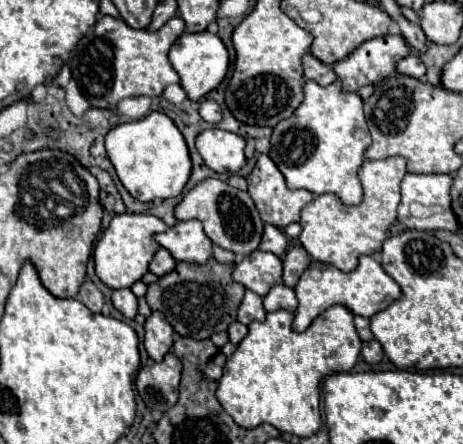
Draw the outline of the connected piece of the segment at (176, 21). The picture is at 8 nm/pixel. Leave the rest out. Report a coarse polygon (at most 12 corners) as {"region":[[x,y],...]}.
{"region":[[101,16],[73,50],[95,108],[161,96],[181,82],[169,48],[181,16],[155,32]]}

